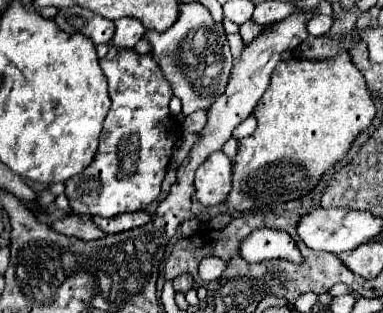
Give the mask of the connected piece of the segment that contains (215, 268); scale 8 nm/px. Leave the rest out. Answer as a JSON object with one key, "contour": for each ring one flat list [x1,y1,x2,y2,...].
{"contour":[[207,256,199,264,198,274,203,282,217,280,225,270,225,262,219,256]]}

